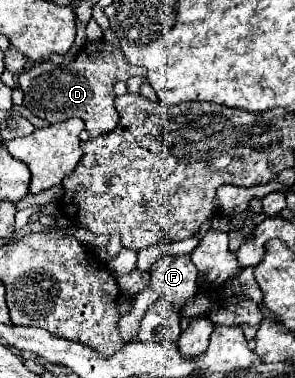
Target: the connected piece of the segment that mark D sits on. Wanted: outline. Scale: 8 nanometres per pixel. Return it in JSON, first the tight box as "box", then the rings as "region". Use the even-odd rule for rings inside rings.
{"box":[17,39,145,137],"region":[[[99,39],[83,45],[77,59],[67,65],[55,65],[51,61],[35,63],[31,69],[17,75],[17,85],[25,95],[25,107],[49,123],[59,123],[71,117],[85,121],[89,137],[99,137],[113,131],[119,123],[119,113],[113,109],[113,85],[121,79],[145,75],[141,66],[129,65],[127,59],[109,41]]]}

